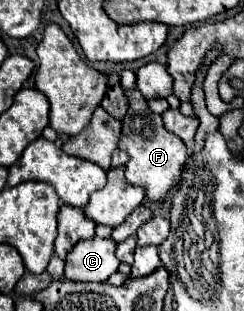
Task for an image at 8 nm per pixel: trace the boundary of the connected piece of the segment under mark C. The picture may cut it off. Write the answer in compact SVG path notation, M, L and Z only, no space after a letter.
M94 236L92 240L82 240L66 258L64 278L76 282L106 282L120 266L116 258L116 242L112 238Z

